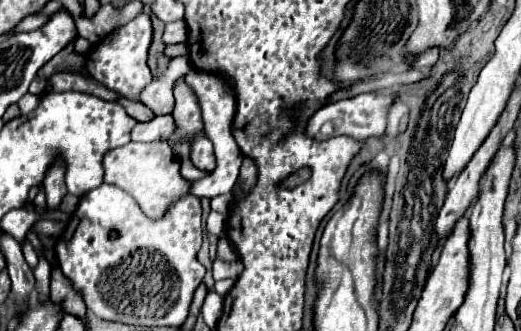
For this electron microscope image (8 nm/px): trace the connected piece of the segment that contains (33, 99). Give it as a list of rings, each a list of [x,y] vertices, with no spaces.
[[[26,93],[19,101],[18,106],[20,109],[21,115],[28,115],[31,113],[34,109],[37,108],[37,105],[39,105],[41,98],[43,97],[44,93],[35,95],[31,93]]]

